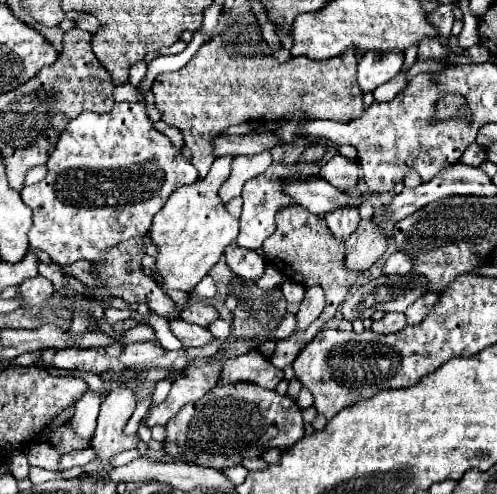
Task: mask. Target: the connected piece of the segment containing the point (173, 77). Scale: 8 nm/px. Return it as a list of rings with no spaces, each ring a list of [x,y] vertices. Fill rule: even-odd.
[[[234,24],[234,28],[230,28],[228,34],[216,36],[214,40],[200,46],[200,50],[192,56],[192,60],[182,70],[178,70],[176,74],[170,74],[170,72],[160,74],[156,82],[152,84],[156,108],[160,110],[164,122],[168,126],[178,128],[184,136],[184,144],[192,150],[192,164],[198,170],[198,180],[208,174],[216,158],[212,154],[212,138],[218,138],[232,124],[276,122],[286,112],[294,112],[294,110],[304,110],[312,114],[314,118],[350,122],[364,112],[362,92],[356,82],[356,54],[354,52],[346,52],[346,54],[340,54],[328,60],[308,60],[300,56],[300,58],[288,60],[288,64],[280,64],[276,58],[262,56],[260,52],[242,54],[240,50],[246,48],[246,44],[236,44],[230,40],[230,36],[234,36],[240,28],[242,24]]]

